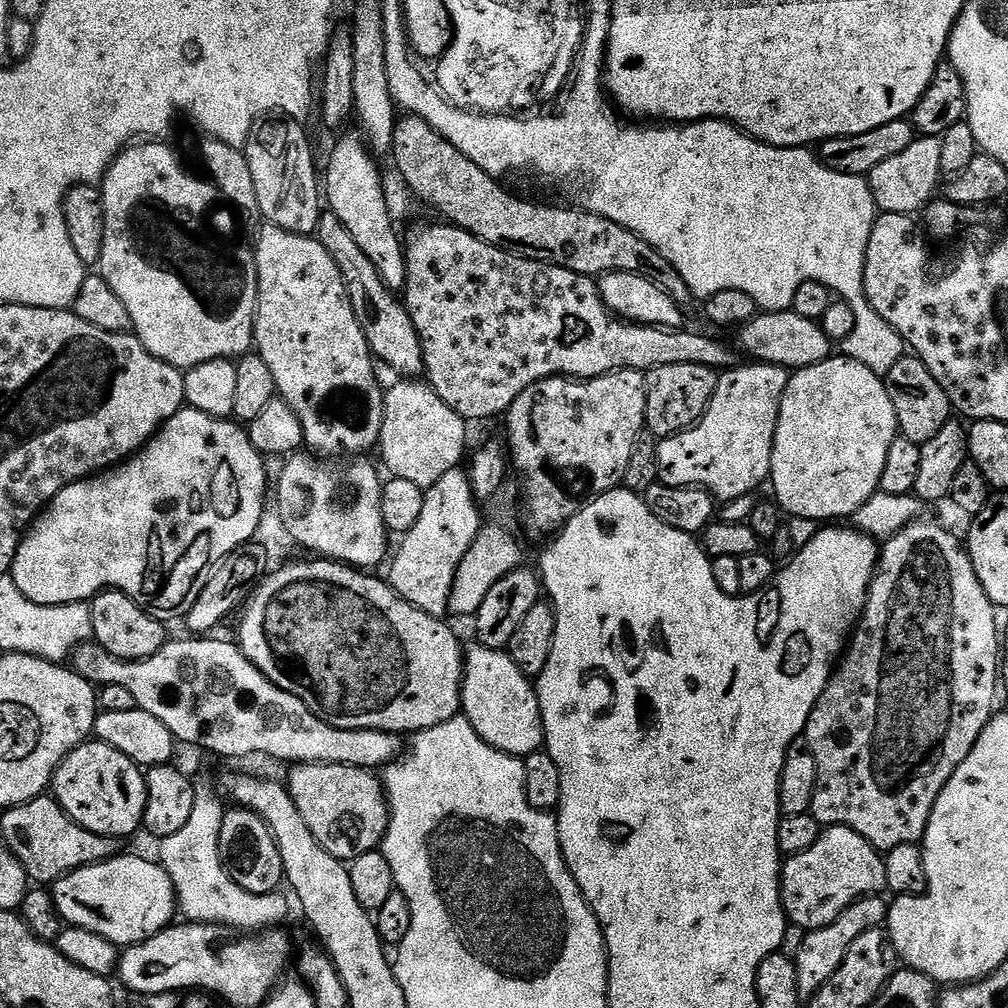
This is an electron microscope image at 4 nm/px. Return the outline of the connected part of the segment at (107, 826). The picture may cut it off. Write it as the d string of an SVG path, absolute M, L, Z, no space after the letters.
M85 742L77 746L64 761L57 766L56 774L50 785L54 798L78 822L78 826L86 826L86 830L94 830L94 834L125 838L131 832L140 832L144 822L146 810L146 794L148 782L140 765L135 764L126 754L118 754L110 746L99 742Z

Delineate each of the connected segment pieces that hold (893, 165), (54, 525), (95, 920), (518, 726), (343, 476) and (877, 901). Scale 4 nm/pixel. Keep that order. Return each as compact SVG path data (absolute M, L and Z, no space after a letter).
M920 136L910 146L906 146L902 154L894 154L894 158L882 162L882 166L874 166L866 179L874 194L877 209L880 212L919 213L937 195L938 185L942 180L941 162L942 148L939 139L935 136Z
M185 406L176 412L167 424L160 425L160 431L135 456L115 468L109 468L62 489L25 532L24 540L18 546L18 554L12 563L11 578L18 590L22 590L22 594L26 594L26 598L30 598L36 604L78 604L91 601L93 596L105 590L115 590L134 598L134 602L148 609L155 620L171 622L179 616L180 619L187 617L190 606L198 602L198 594L202 594L213 569L235 548L249 543L255 537L252 535L259 530L260 519L264 516L264 491L267 488L269 491L270 488L270 480L268 484L268 476L264 473L264 463L265 457L254 447L247 431L235 419L202 414L202 410Z
M117 854L111 860L82 866L51 885L50 893L55 903L55 911L65 925L100 933L119 945L131 946L149 940L151 936L169 927L177 919L176 887L172 885L170 874L166 874L164 867L155 859L147 860L144 856L124 855Z
M478 642L467 645L464 653L464 681L460 687L460 706L462 715L474 726L474 730L494 750L502 750L511 756L521 758L541 751L544 748L544 723L542 722L542 706L538 702L536 685L508 657L507 651L499 648L487 648Z
M304 455L287 457L285 464L288 465L281 470L280 481L274 484L276 500L280 503L280 520L289 538L309 548L312 551L309 553L317 557L361 570L376 570L389 555L390 533L382 522L382 476L376 473L368 458L356 458L341 463L344 465L324 480L321 461L315 455Z
M877 894L855 900L849 908L842 910L842 914L838 914L838 918L834 918L834 922L830 922L830 926L822 926L805 935L802 950L798 950L798 954L794 957L801 997L813 996L830 978L834 978L834 973L838 970L838 966L842 966L854 938L866 934L866 930L885 927L890 904L887 899L884 901L884 898L883 895Z

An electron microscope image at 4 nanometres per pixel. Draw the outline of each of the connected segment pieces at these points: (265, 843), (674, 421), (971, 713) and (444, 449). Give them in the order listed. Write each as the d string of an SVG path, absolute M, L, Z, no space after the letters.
M232 806L225 811L220 835L220 857L224 859L224 869L230 878L234 878L242 890L250 890L250 894L270 894L285 883L282 854L276 839L264 819L248 808Z
M678 362L678 366L658 366L646 373L647 431L657 438L677 436L704 417L710 398L716 389L718 376L706 366L690 366L690 362Z
M924 519L913 520L903 530L883 541L860 623L856 625L842 659L835 665L826 690L822 690L822 698L818 698L808 725L804 727L803 739L814 754L814 762L818 762L818 782L811 810L813 818L822 826L839 826L854 830L854 834L862 834L862 838L866 838L866 842L870 842L870 846L874 846L881 854L894 850L894 846L920 844L923 841L934 802L938 802L938 794L942 794L954 770L962 766L966 754L970 754L974 742L978 742L982 730L993 718L996 679L1000 676L1000 628L996 625L998 609L990 602L986 590L982 590L982 582L978 582L978 574L961 537L959 540L942 525Z
M402 378L395 382L384 393L378 450L382 452L389 475L404 478L406 482L426 490L438 482L446 471L461 465L468 424L438 398L425 381Z

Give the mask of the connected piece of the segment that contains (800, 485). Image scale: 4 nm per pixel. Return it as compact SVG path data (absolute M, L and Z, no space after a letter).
M833 354L814 366L795 369L782 394L772 443L770 485L776 491L775 503L789 517L801 516L817 522L836 522L839 516L852 518L878 491L886 453L897 435L894 402L886 394L881 373L862 366L862 362L854 362L847 354Z

